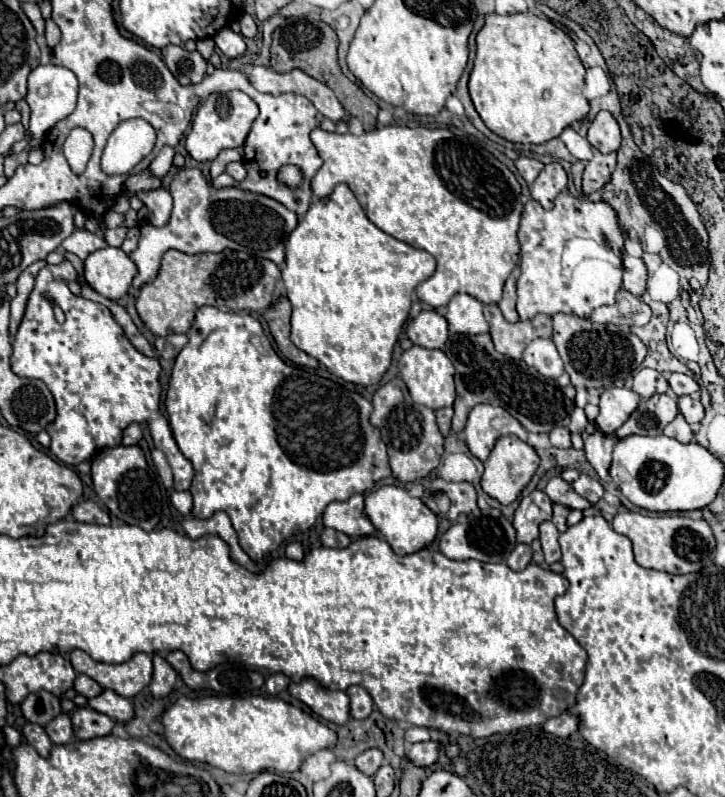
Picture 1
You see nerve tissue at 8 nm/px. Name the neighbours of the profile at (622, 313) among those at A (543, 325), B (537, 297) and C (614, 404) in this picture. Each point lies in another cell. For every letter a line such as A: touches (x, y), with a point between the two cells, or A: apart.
A: apart
B: touches (604, 305)
C: apart

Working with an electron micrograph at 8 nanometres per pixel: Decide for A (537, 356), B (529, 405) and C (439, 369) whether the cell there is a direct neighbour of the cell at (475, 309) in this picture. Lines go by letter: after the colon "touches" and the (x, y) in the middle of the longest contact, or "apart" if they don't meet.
A: apart
B: touches (470, 334)
C: apart

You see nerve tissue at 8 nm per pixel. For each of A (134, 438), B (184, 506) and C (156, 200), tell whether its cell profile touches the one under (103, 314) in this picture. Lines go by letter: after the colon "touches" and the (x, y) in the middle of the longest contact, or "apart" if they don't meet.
A: touches (126, 428)
B: touches (180, 490)
C: apart

